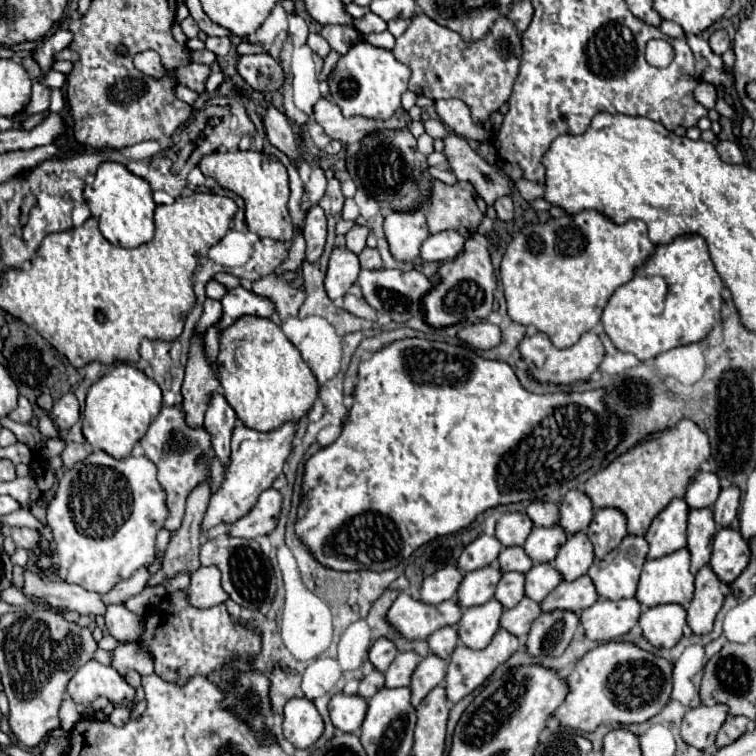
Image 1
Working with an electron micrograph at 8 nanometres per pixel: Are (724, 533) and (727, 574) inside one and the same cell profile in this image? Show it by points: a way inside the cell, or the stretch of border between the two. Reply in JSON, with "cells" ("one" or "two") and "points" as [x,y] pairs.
{"cells":"one","points":[[727,549],[732,561],[719,570]]}

